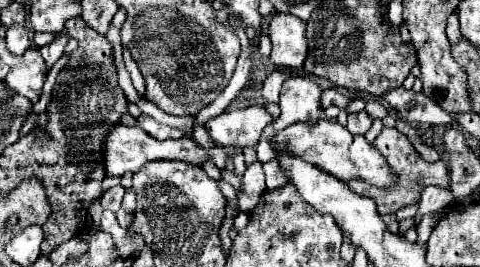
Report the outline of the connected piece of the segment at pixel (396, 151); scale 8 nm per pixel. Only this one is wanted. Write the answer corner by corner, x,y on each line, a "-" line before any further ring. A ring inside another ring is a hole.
383,129
377,139
373,141
373,147
379,149
379,153
387,159
391,171
397,175
397,181
391,185
391,187
373,187
365,181
347,181
347,187
357,193
357,195
365,195
365,197
371,197
375,199
377,203
377,211
379,215
389,215
389,213
395,213
397,209
405,207
405,205
413,205
413,203
419,203
421,201
421,193
425,187
429,185
435,185
435,187
443,187
443,189
449,189
449,171
445,167
443,161
437,161
437,163
425,163
419,153
415,151
415,147
409,143
409,139
399,133
397,129

